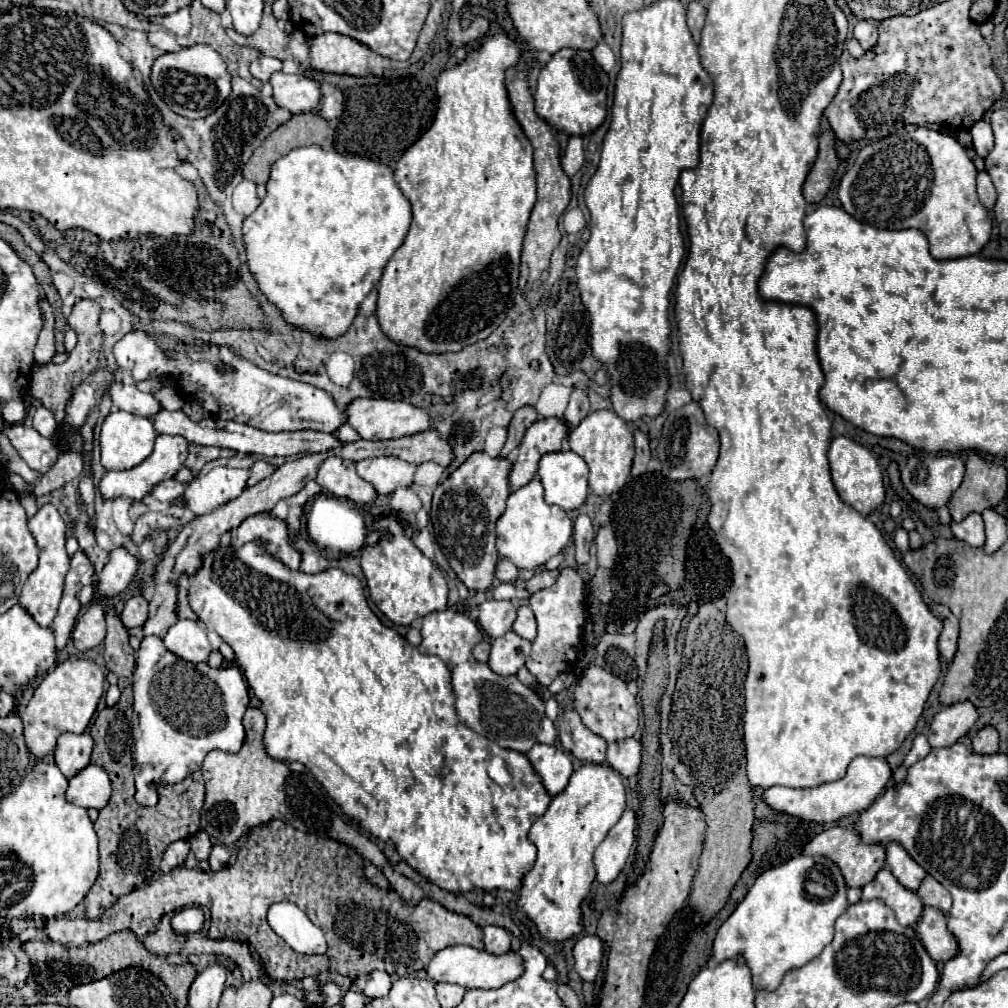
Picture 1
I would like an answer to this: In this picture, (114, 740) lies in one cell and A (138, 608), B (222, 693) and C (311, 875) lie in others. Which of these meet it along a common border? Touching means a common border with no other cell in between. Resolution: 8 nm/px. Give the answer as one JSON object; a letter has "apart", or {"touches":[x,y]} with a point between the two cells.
{"A":{"touches":[123,624]},"B":{"touches":[132,690]},"C":{"touches":[121,897]}}

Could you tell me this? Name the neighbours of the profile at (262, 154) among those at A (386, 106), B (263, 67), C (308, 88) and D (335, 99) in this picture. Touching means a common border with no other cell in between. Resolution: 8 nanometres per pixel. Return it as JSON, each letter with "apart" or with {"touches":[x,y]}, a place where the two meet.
{"A":{"touches":[334,137]},"B":"apart","C":{"touches":[304,111]},"D":{"touches":[323,116]}}

